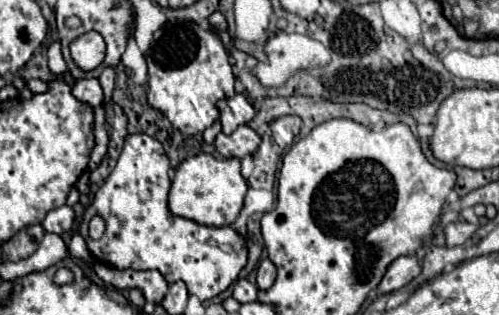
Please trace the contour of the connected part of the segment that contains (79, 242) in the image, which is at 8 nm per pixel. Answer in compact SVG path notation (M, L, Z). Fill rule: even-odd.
M80 234L72 236L72 240L68 244L68 252L70 252L72 258L80 258L84 262L92 262L92 256L90 256L90 252L86 248L86 242L84 242L84 238Z

